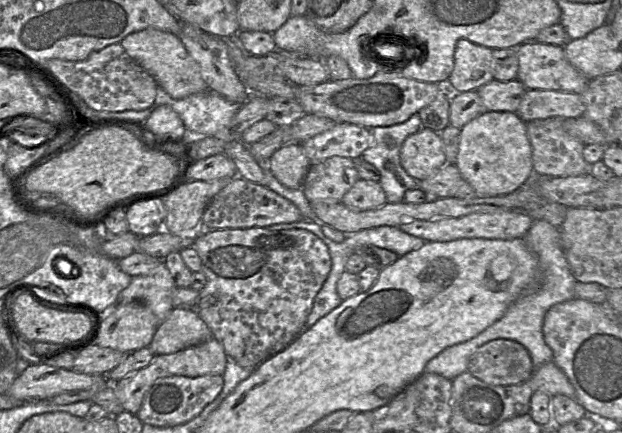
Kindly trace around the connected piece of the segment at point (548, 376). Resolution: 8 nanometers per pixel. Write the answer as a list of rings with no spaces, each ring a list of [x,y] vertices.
[[[554,361],[535,368],[527,383],[534,392],[541,391],[551,397],[556,395],[565,395],[570,398],[575,397],[573,385],[563,371],[556,366]]]

